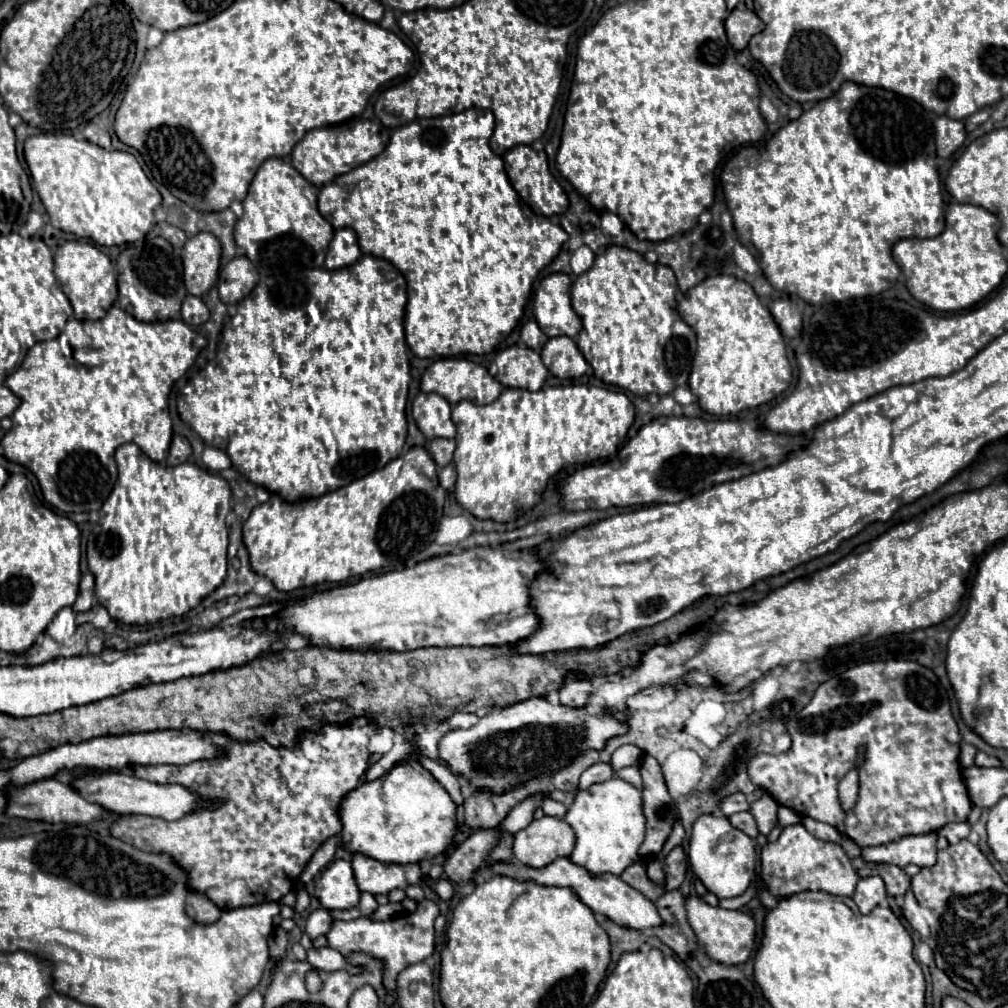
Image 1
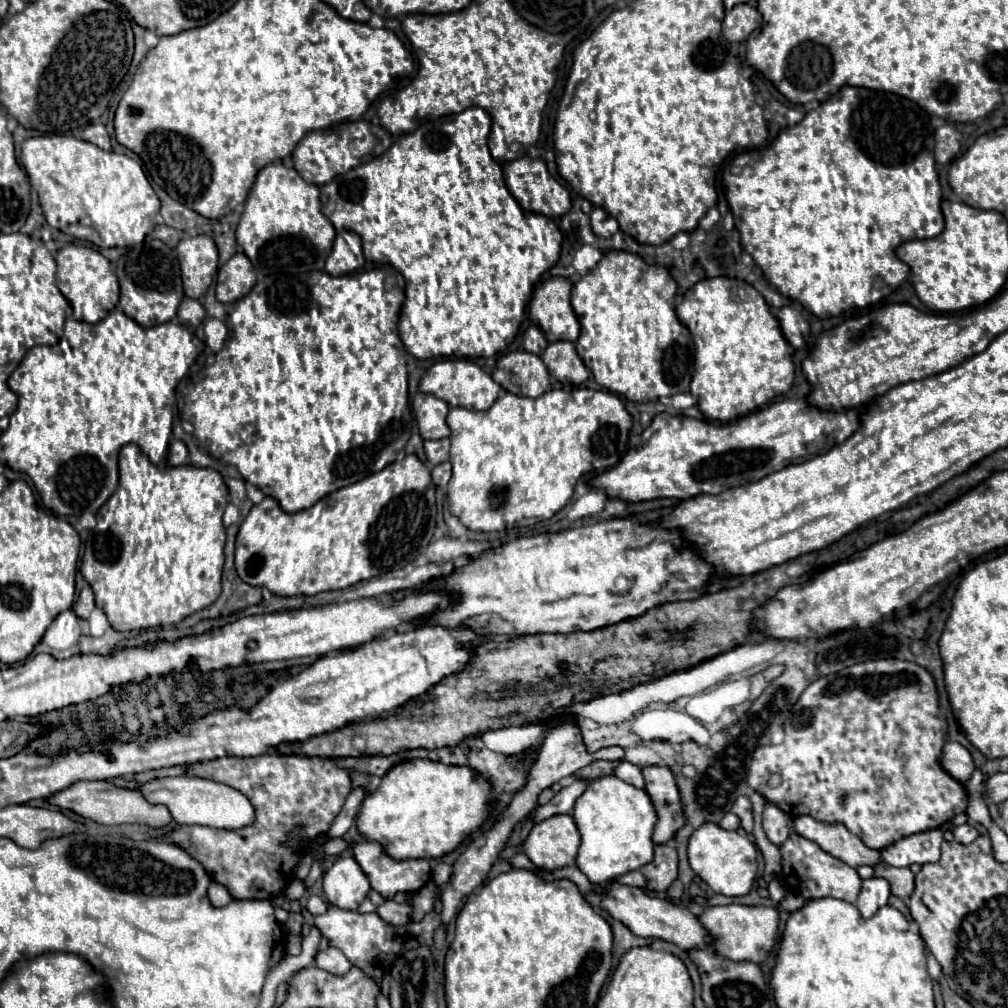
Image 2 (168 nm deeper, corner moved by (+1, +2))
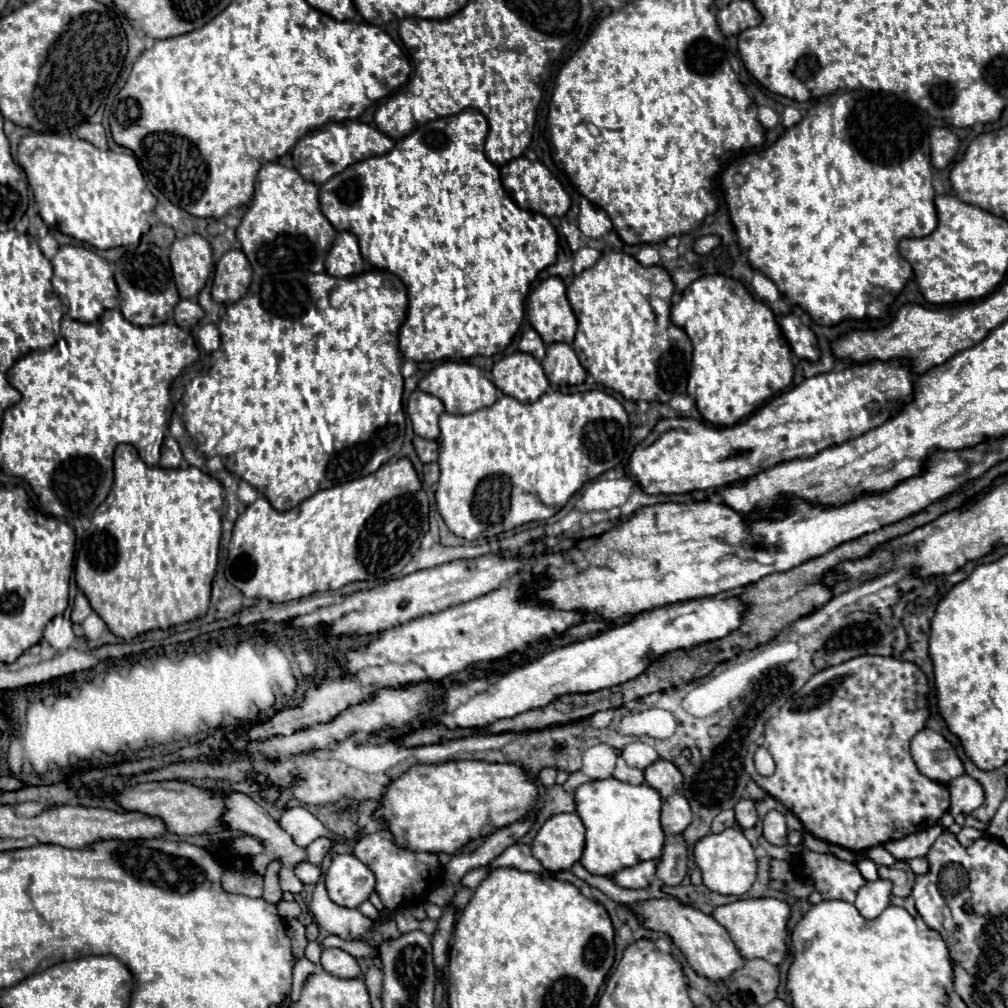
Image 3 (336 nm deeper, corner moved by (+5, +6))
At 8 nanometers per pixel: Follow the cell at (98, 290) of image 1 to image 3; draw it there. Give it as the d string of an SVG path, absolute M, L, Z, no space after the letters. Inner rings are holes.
M64 245L52 259L54 275L52 285L60 295L62 303L67 307L67 314L84 323L96 321L106 309L118 307L118 287L114 283L112 269L106 259L92 248L83 245Z

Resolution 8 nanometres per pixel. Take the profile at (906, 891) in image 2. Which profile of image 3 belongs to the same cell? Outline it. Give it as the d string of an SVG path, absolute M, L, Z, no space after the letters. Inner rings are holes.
M896 861L890 867L882 865L882 867L878 867L878 875L882 879L892 881L892 893L898 895L898 897L908 897L910 895L912 887L914 887L914 877L916 877L906 861Z

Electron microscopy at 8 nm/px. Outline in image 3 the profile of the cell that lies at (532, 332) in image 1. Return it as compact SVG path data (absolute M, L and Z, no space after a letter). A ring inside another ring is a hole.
M526 329L526 331L522 333L522 337L520 337L518 349L524 351L524 353L534 355L536 359L542 359L542 357L544 357L544 351L546 351L546 345L544 345L542 337L540 337L534 329Z

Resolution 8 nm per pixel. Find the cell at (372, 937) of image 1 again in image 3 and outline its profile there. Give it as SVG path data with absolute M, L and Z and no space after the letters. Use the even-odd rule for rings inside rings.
M318 883L314 889L312 901L310 901L310 911L312 911L318 927L322 927L328 933L334 933L346 941L362 939L374 925L372 919L362 915L358 909L348 909L348 907L336 905L328 897L326 887L322 883Z

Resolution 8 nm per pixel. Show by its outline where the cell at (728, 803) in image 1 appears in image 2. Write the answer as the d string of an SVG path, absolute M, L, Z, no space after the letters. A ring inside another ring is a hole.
M748 797L736 799L736 803L732 805L732 813L740 817L742 829L744 829L746 833L750 833L750 831L752 831L752 805L750 805Z

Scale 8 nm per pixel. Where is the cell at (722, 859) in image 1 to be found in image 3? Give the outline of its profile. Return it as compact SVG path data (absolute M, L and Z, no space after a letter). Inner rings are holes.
M724 829L722 833L708 833L694 845L694 863L702 871L704 885L720 895L744 895L756 879L756 855L750 841L738 829Z

